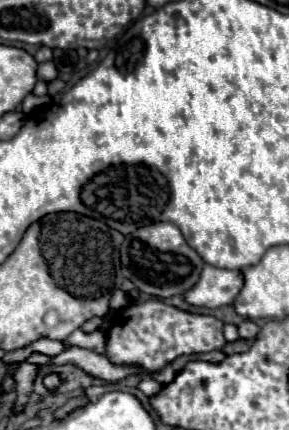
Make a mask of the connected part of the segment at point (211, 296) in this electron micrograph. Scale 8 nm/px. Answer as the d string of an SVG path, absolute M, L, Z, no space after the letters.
M205 264L199 284L195 284L191 292L185 292L183 298L195 306L219 308L223 304L233 304L241 288L243 288L241 270L227 270L227 268L215 268L211 264Z

